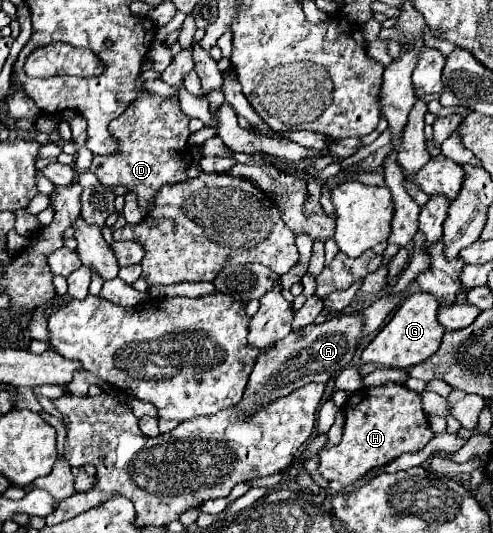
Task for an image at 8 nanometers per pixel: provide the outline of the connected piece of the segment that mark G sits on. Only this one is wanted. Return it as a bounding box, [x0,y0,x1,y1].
[362,293,444,369]

